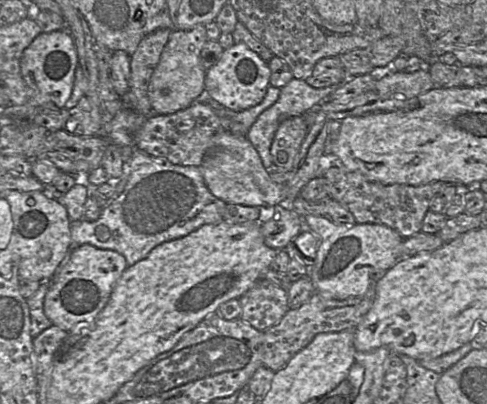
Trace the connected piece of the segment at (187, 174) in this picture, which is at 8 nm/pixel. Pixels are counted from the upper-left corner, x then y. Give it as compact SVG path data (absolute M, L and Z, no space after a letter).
M137 148L126 162L130 166L130 175L124 191L101 210L97 220L84 218L88 198L85 186L76 184L57 200L67 209L71 221L71 243L56 274L67 264L71 252L83 244L114 250L124 256L128 266L133 266L165 242L187 236L203 225L224 221L227 204L207 188L200 166L175 165L166 158L151 156Z

